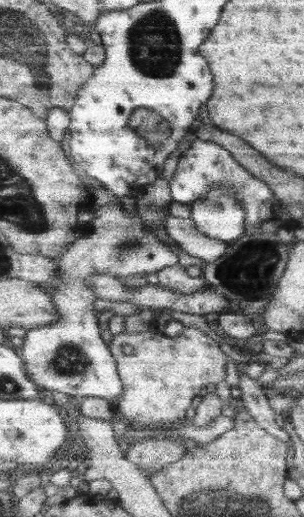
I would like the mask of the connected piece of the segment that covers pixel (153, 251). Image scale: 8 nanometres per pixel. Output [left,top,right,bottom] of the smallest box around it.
[21,186,180,407]

